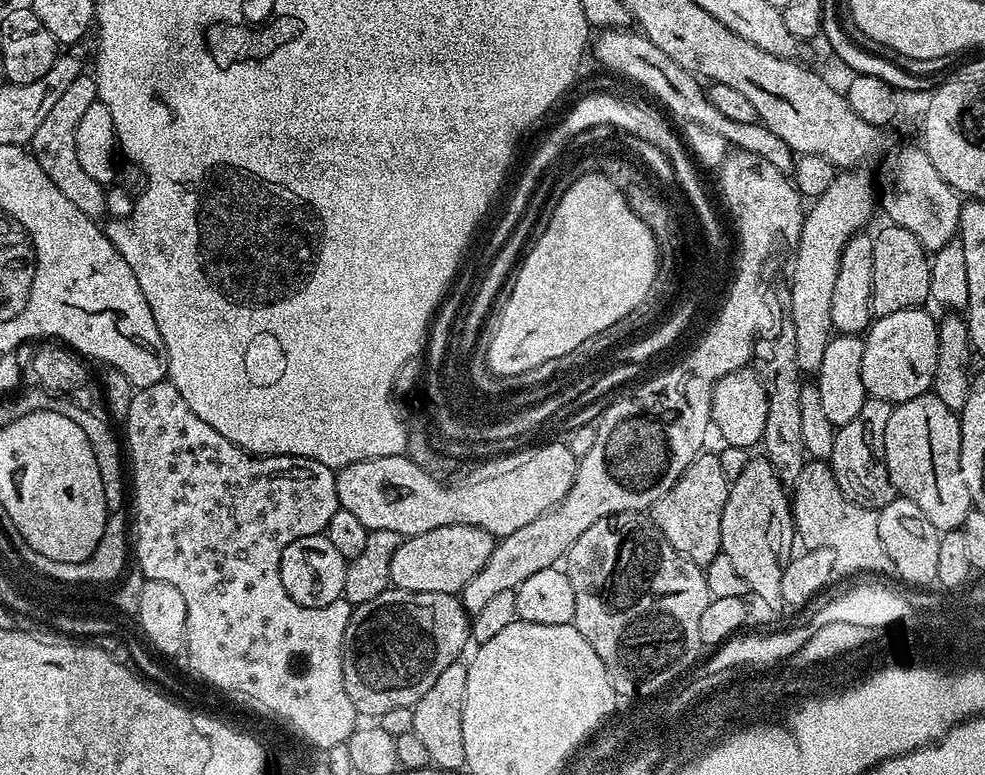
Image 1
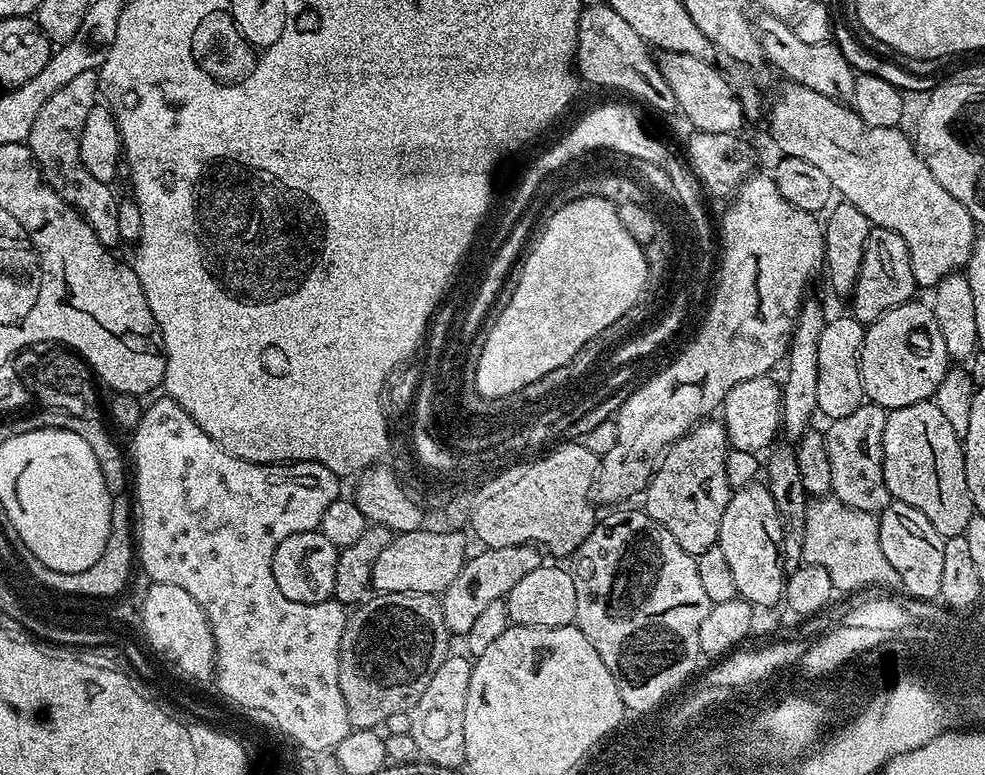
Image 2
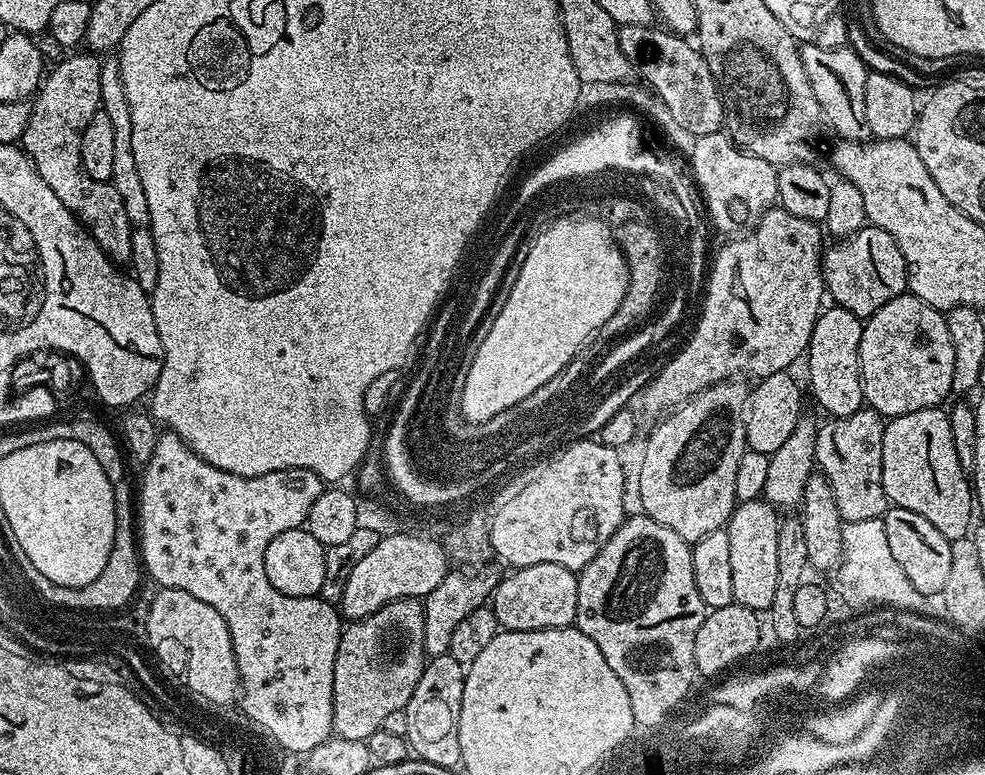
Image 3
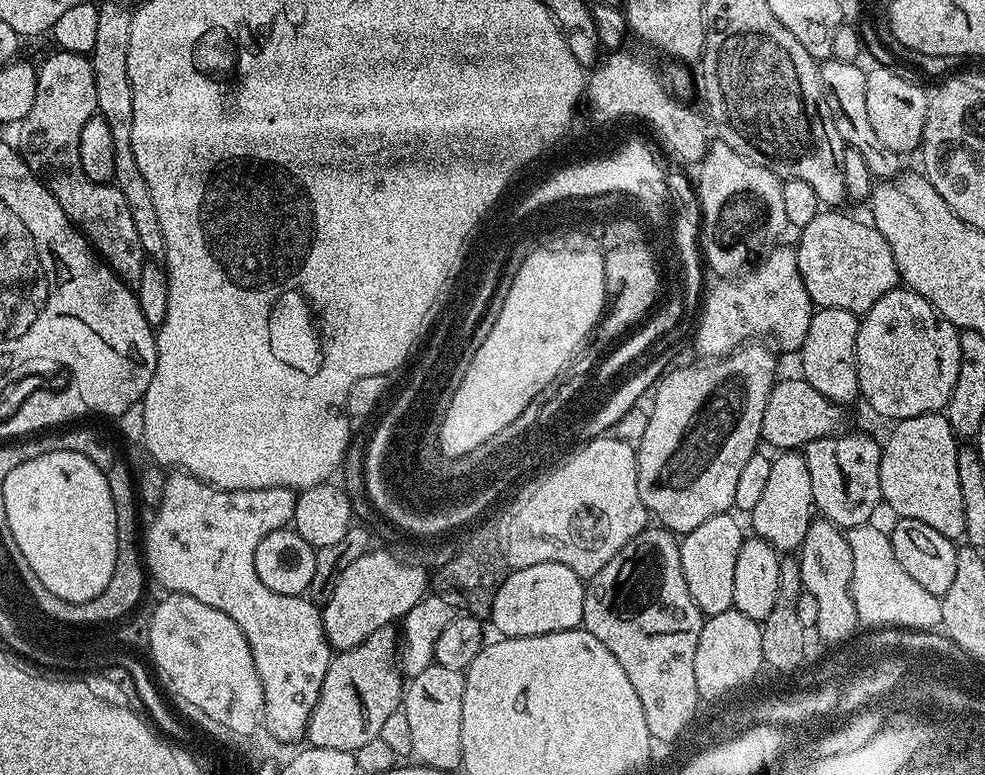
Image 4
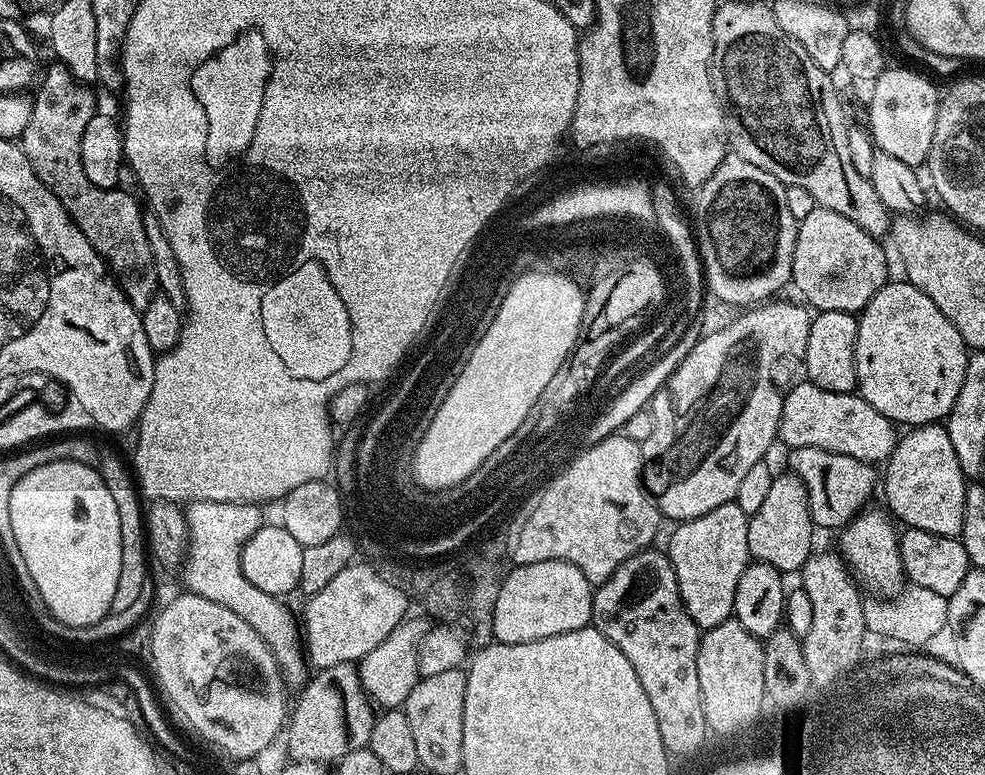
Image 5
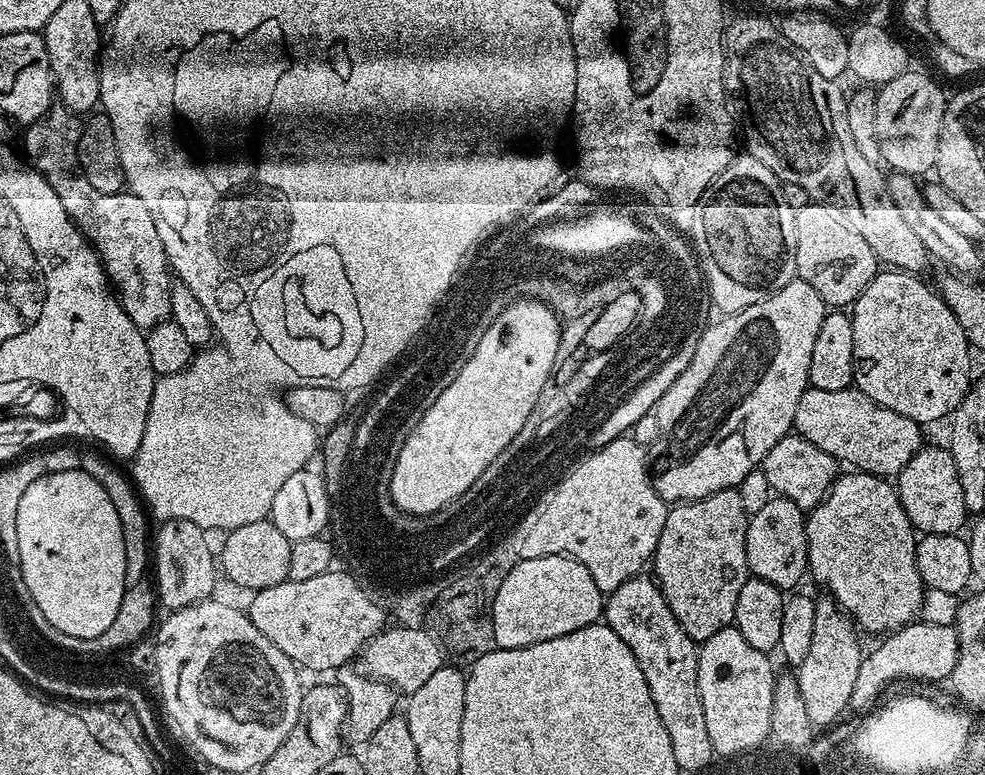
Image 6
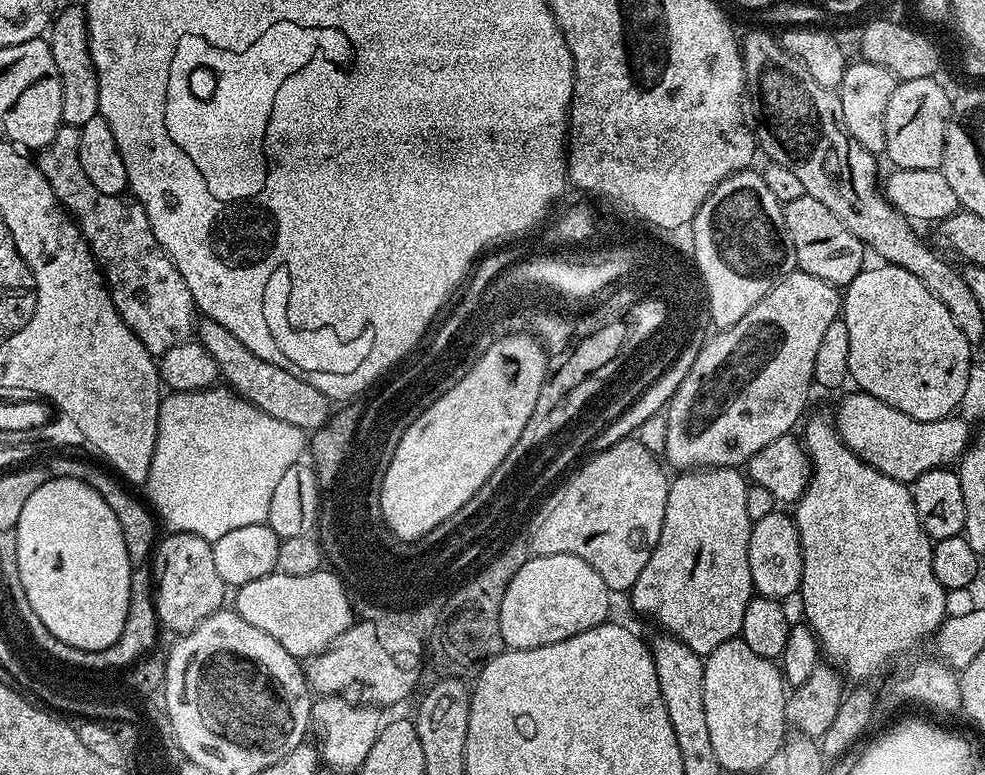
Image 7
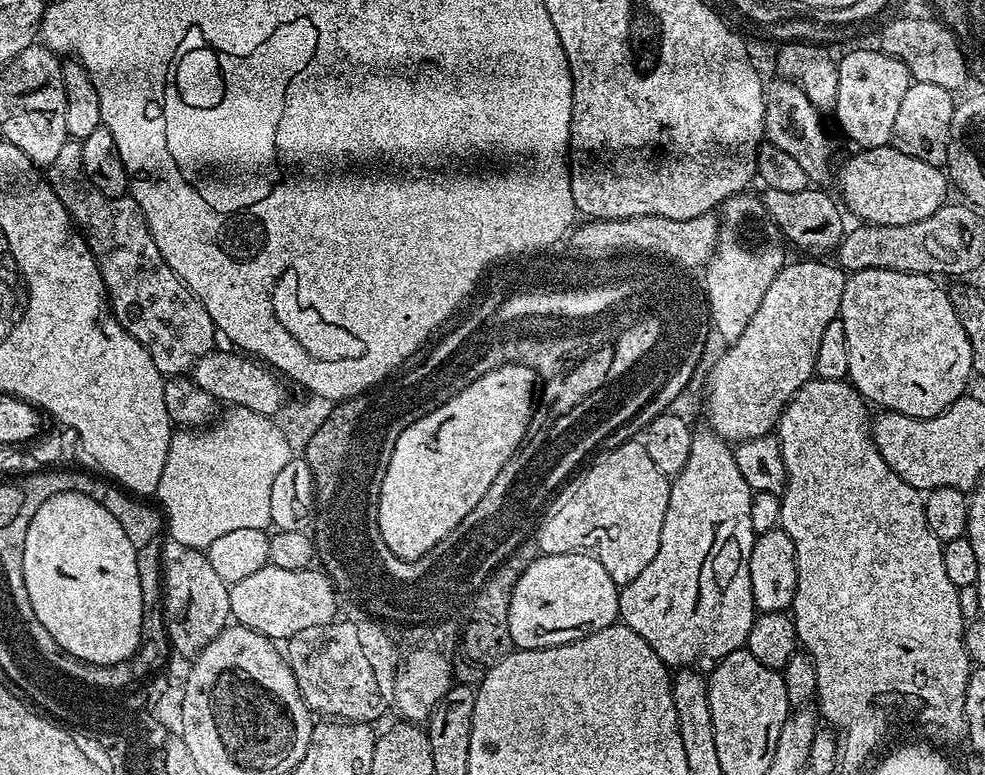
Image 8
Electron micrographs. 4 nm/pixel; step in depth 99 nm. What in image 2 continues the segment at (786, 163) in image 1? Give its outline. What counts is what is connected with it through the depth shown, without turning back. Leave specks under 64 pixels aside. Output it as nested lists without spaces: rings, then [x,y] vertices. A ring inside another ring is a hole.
[[[607,2],[592,4],[589,8],[587,5],[581,11],[574,67],[583,83],[585,80],[600,88],[617,88],[620,92],[629,92],[660,112],[677,111],[674,90],[670,90],[666,78],[662,78],[653,49],[628,25],[626,18],[621,18],[618,10],[611,8]]]

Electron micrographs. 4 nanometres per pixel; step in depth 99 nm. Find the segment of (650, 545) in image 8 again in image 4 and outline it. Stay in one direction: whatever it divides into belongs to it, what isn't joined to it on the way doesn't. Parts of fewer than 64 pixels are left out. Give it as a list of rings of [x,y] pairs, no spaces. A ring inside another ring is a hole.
[[[611,434],[589,441],[567,455],[557,472],[544,476],[544,480],[536,480],[536,484],[528,484],[528,488],[520,492],[516,504],[503,513],[502,519],[500,528],[498,526],[498,539],[509,569],[558,562],[570,566],[570,570],[582,578],[598,574],[598,570],[602,570],[602,566],[606,566],[606,562],[610,562],[610,558],[614,558],[630,538],[643,532],[650,524],[650,513],[638,494],[636,448]]]

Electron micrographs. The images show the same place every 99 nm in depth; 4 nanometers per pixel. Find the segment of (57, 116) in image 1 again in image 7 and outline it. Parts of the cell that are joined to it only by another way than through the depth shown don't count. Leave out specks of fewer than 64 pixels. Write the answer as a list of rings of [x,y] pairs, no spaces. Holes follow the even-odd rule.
[[[60,127],[52,141],[44,148],[39,149],[37,156],[40,157],[35,157],[34,163],[46,178],[46,182],[50,182],[50,190],[54,190],[58,202],[65,212],[76,221],[77,228],[84,235],[88,249],[92,251],[96,263],[100,265],[106,287],[112,294],[112,301],[122,322],[126,322],[128,329],[138,337],[142,346],[146,346],[146,350],[153,358],[159,358],[166,354],[166,350],[179,344],[189,343],[190,337],[193,335],[198,323],[198,309],[190,294],[190,286],[186,286],[186,278],[182,278],[182,274],[178,274],[174,262],[162,250],[158,238],[154,238],[150,218],[139,200],[102,194],[102,190],[96,189],[90,183],[90,178],[86,178],[86,173],[82,170],[82,162],[78,162],[79,137],[79,128]]]

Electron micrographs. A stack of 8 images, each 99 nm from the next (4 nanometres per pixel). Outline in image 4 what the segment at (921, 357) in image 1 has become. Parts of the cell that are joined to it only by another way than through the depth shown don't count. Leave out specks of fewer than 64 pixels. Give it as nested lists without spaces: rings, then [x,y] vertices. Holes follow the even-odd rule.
[[[897,286],[882,298],[878,298],[878,302],[874,302],[870,311],[863,313],[856,339],[856,369],[860,396],[878,415],[885,416],[886,419],[892,420],[891,422],[947,409],[954,382],[958,382],[959,361],[960,332],[918,293]]]

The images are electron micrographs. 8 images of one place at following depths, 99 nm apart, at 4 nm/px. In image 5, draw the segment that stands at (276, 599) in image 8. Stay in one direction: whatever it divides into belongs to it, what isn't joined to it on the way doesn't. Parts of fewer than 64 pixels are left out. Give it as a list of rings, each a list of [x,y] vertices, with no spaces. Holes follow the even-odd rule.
[[[370,563],[347,564],[342,574],[336,575],[318,594],[307,597],[302,620],[302,643],[306,660],[319,670],[339,664],[356,664],[363,660],[378,642],[405,619],[409,598],[402,589],[381,579]]]

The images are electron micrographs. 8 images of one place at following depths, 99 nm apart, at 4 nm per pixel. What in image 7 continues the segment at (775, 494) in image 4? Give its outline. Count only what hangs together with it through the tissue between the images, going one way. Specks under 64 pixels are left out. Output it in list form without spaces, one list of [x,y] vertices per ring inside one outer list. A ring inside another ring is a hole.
[[[777,510],[758,518],[750,530],[750,578],[753,589],[759,595],[768,596],[771,600],[787,601],[787,596],[795,597],[802,582],[802,546],[798,538],[795,519]]]

